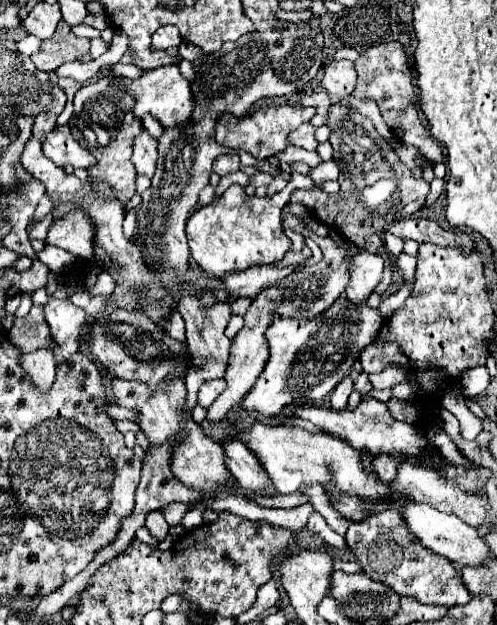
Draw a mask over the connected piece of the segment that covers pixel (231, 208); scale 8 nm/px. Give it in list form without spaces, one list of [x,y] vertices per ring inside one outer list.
[[[296,172],[292,174],[292,179],[287,187],[281,193],[275,193],[273,197],[249,199],[241,185],[231,185],[217,201],[197,209],[189,217],[187,239],[189,239],[189,249],[191,249],[193,259],[205,273],[209,273],[217,279],[221,279],[227,273],[245,271],[245,269],[249,269],[249,265],[269,265],[269,263],[281,259],[291,247],[291,241],[283,233],[281,207],[289,201],[289,195],[294,190],[314,187],[318,187],[328,194],[335,194],[340,189],[337,180],[316,185],[309,176]]]

